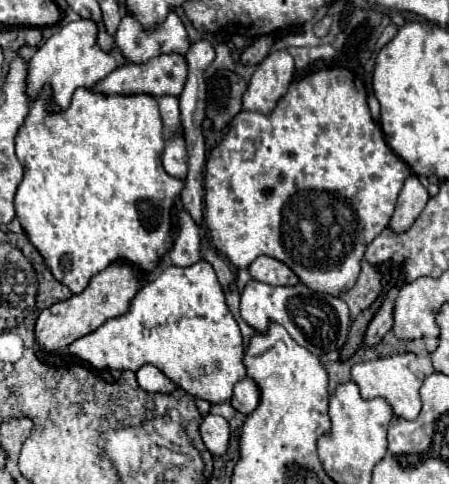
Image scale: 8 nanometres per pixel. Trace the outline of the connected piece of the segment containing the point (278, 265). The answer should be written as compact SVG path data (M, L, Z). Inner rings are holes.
M259 256L251 266L249 266L249 274L251 278L259 280L259 282L267 282L271 286L295 286L299 284L299 276L295 276L295 272L291 272L289 266L285 266L283 262L271 258L271 256Z

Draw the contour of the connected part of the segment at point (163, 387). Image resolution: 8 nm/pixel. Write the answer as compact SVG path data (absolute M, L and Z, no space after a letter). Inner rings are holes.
M145 364L137 370L137 382L145 392L163 392L169 394L173 392L177 386L161 372L157 370L153 364Z

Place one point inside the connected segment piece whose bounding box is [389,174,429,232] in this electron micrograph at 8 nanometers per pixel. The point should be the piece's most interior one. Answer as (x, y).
(413, 197)

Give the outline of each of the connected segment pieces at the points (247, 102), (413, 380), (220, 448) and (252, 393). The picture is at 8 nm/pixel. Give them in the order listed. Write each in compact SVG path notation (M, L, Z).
M277 50L257 64L249 88L243 94L243 110L271 112L293 80L295 62L287 50Z
M403 352L403 354L391 354L385 358L377 358L371 362L359 362L353 366L351 376L353 376L353 382L359 386L363 398L381 396L391 404L391 408L397 416L401 416L405 420L415 420L417 414L421 412L419 388L421 388L425 374L413 366L417 366L417 356L411 352Z
M207 414L201 422L201 438L211 454L223 454L229 444L229 424L223 416Z
M251 378L237 382L235 388L233 388L231 406L241 414L249 414L249 412L255 410L257 404L259 404L259 390L257 390L255 382Z

